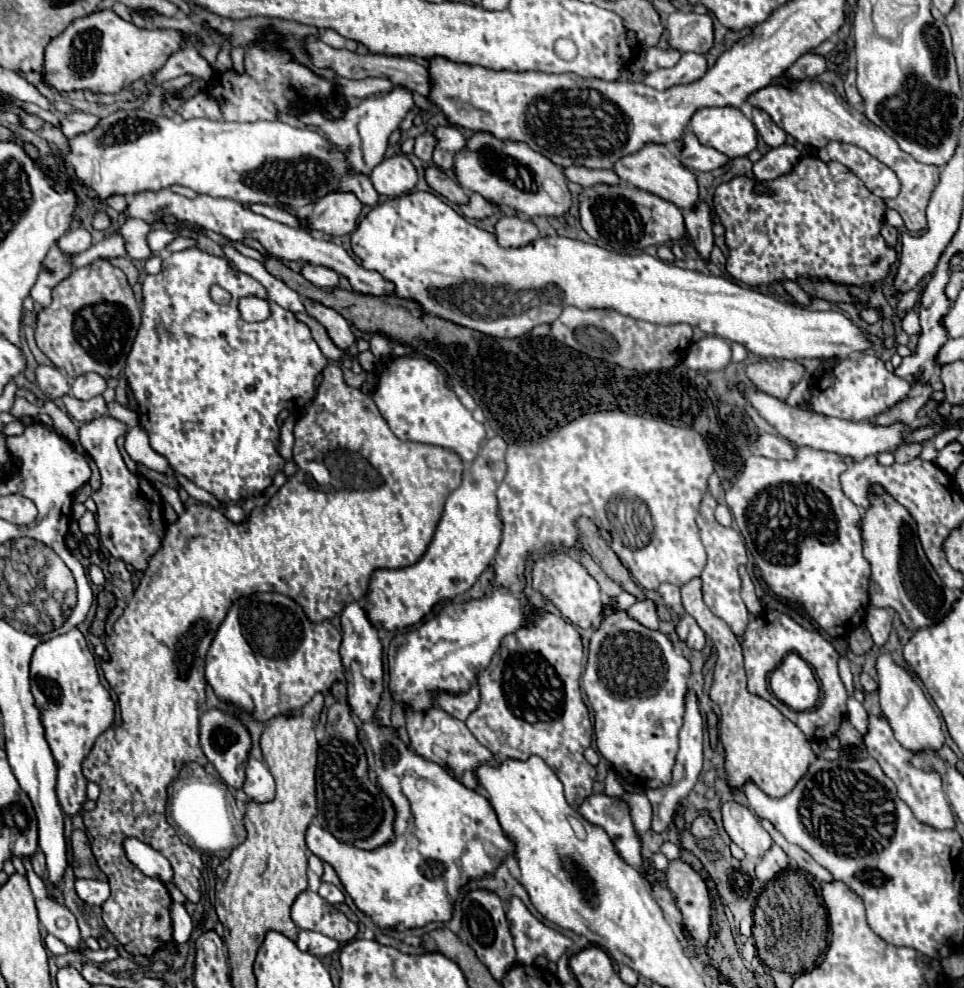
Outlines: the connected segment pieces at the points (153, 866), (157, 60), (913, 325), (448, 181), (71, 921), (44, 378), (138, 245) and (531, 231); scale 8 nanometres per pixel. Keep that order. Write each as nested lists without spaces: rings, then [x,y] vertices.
[[[126,838],[122,842],[126,858],[138,868],[142,870],[146,876],[160,880],[160,882],[170,882],[172,880],[172,868],[170,862],[152,846],[148,846],[146,842],[138,840],[138,838]]]
[[[112,10],[94,12],[74,20],[46,46],[42,80],[58,92],[90,90],[94,94],[118,94],[164,66],[168,56],[180,50],[182,42],[184,38],[176,30],[142,30]]]
[[[914,310],[906,312],[906,316],[902,318],[902,330],[906,334],[920,334],[920,324],[918,324],[918,314],[914,314]]]
[[[430,166],[430,168],[424,170],[424,178],[426,178],[428,186],[430,186],[436,194],[444,196],[448,202],[454,202],[454,204],[466,204],[466,202],[468,202],[466,192],[464,192],[464,190],[460,188],[460,184],[454,182],[444,170],[440,170],[440,168],[436,168],[436,166]]]
[[[26,856],[22,858],[22,864],[26,868],[26,878],[28,878],[32,894],[36,898],[36,906],[38,906],[42,926],[50,934],[60,938],[68,948],[76,950],[82,944],[82,938],[80,938],[80,930],[78,930],[74,914],[66,906],[56,904],[56,902],[52,902],[48,898],[48,890],[44,886],[44,880],[32,870],[32,864],[30,864],[30,860]]]
[[[40,364],[40,366],[36,368],[36,382],[38,382],[42,394],[44,394],[46,398],[50,398],[50,400],[62,398],[62,396],[68,394],[68,390],[70,390],[64,374],[62,374],[58,368],[54,368],[54,366],[44,366],[44,364]]]
[[[126,220],[126,224],[120,228],[130,258],[148,260],[152,256],[152,250],[148,248],[148,232],[150,224],[146,224],[144,220]]]
[[[516,214],[500,218],[494,234],[496,234],[496,240],[500,242],[500,246],[504,246],[504,248],[520,248],[538,238],[536,226]]]

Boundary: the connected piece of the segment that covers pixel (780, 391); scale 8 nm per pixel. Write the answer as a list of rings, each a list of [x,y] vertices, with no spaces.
[[[760,360],[750,364],[746,374],[758,390],[786,400],[792,384],[804,378],[806,368],[796,360]]]

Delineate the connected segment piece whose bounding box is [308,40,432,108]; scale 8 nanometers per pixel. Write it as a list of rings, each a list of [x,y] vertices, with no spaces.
[[[308,40],[308,52],[310,52],[316,66],[334,68],[342,78],[348,78],[348,80],[362,80],[362,78],[370,78],[370,76],[382,76],[382,78],[388,76],[394,84],[402,84],[402,86],[410,88],[414,98],[416,98],[416,104],[420,108],[426,106],[426,98],[432,92],[432,80],[430,80],[428,68],[410,58],[379,54],[364,54],[362,56],[362,54],[356,54],[356,52],[350,52],[350,50],[334,50],[320,40]]]

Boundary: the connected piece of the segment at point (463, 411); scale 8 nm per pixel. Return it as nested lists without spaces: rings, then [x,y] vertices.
[[[398,356],[386,362],[380,368],[380,382],[374,392],[374,402],[390,430],[400,440],[452,450],[462,462],[472,462],[486,438],[484,426],[472,418],[472,412],[458,400],[454,390],[446,386],[444,374],[426,358]]]

